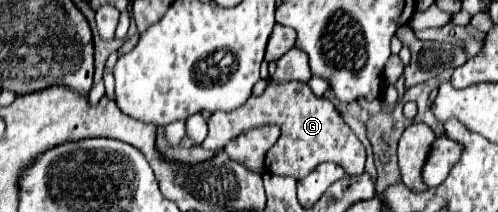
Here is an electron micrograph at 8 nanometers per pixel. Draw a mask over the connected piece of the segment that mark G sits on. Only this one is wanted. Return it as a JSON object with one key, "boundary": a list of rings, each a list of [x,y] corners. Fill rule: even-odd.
{"boundary":[[[300,81],[268,83],[266,91],[260,97],[252,95],[240,109],[234,109],[232,113],[212,113],[212,117],[208,119],[208,135],[202,147],[218,153],[238,135],[262,125],[280,127],[278,141],[266,153],[266,171],[272,175],[304,179],[314,167],[326,161],[340,165],[350,175],[360,175],[364,171],[366,151],[358,137],[352,133],[352,129],[346,125],[332,103],[328,103],[324,97],[316,97],[310,87]]]}

